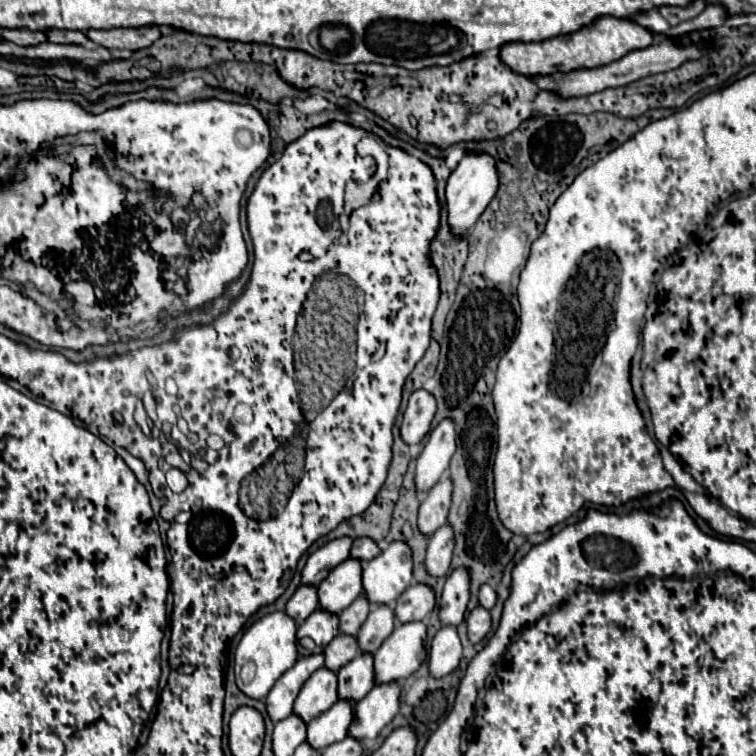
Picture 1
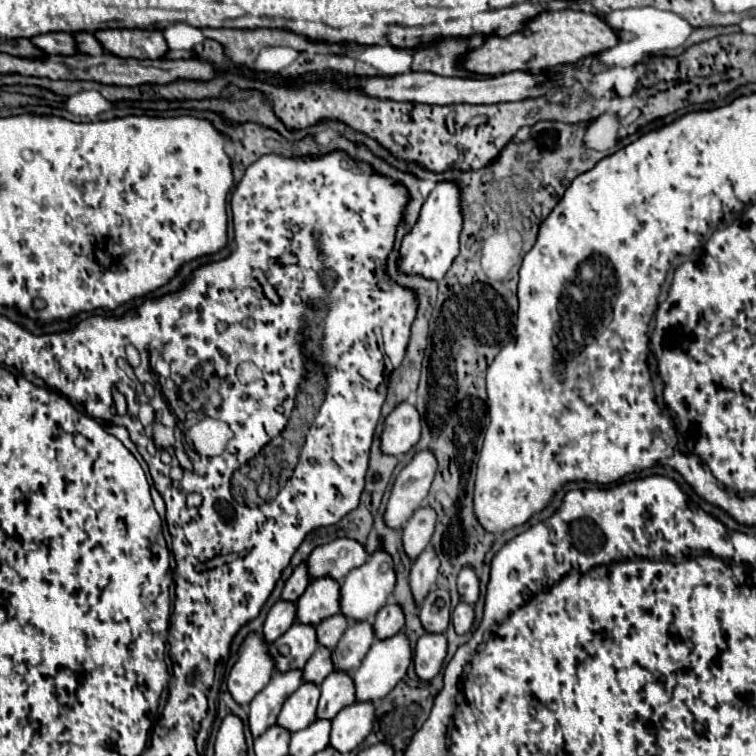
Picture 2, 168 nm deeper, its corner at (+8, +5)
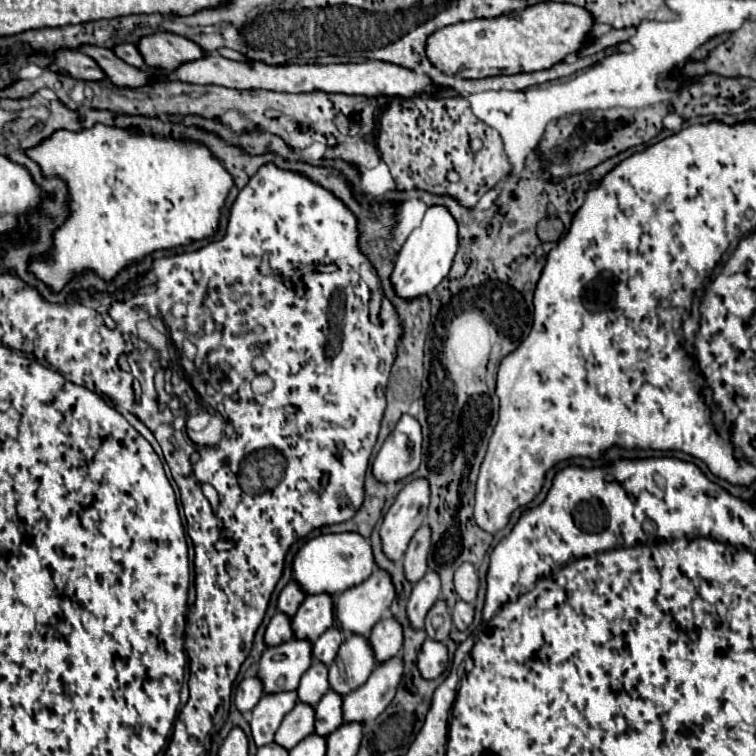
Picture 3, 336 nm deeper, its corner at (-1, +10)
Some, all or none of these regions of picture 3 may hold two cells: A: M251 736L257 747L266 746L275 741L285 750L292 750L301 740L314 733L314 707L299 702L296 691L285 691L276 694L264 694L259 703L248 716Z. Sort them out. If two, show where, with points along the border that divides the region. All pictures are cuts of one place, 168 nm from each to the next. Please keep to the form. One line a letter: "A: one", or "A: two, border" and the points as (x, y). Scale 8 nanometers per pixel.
A: two, border (298, 701), (282, 718), (274, 733), (274, 740)

